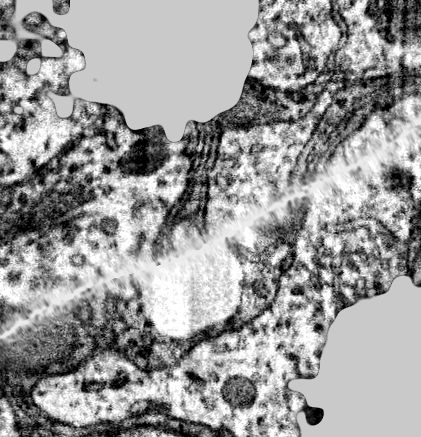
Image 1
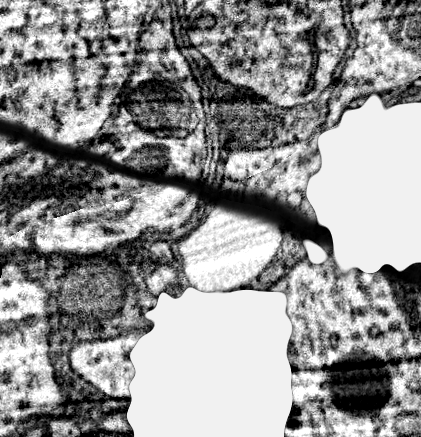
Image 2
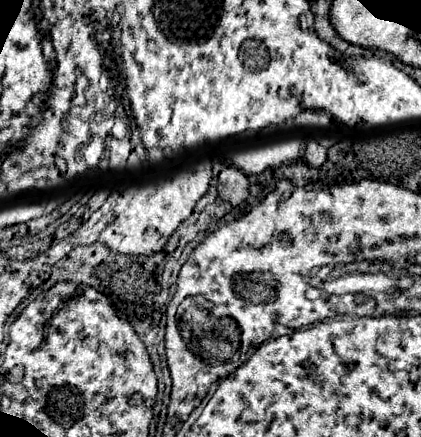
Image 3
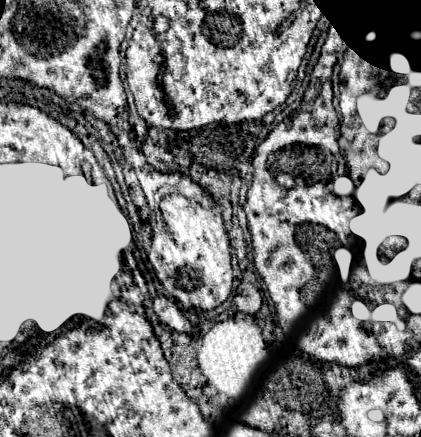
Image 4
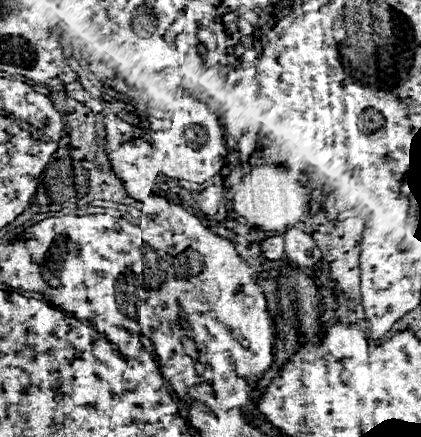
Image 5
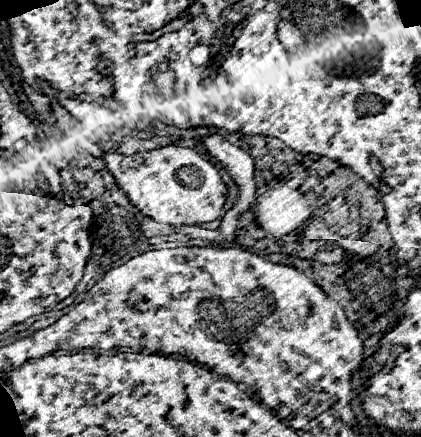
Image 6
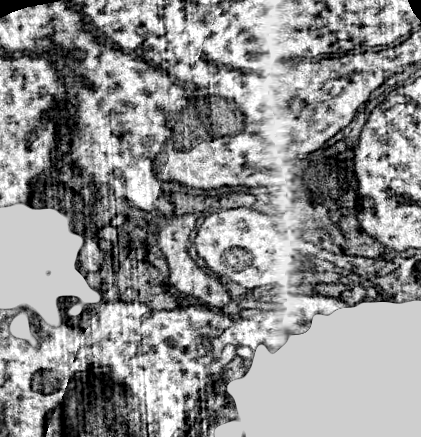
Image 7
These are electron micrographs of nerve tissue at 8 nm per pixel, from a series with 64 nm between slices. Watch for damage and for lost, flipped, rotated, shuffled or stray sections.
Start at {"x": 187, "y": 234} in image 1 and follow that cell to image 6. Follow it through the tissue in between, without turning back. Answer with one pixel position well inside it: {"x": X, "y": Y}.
{"x": 240, "y": 164}

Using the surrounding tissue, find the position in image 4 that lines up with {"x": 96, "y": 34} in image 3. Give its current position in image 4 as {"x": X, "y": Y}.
{"x": 0, "y": 368}

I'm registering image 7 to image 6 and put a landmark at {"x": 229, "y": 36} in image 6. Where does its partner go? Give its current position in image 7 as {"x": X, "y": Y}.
{"x": 196, "y": 410}

